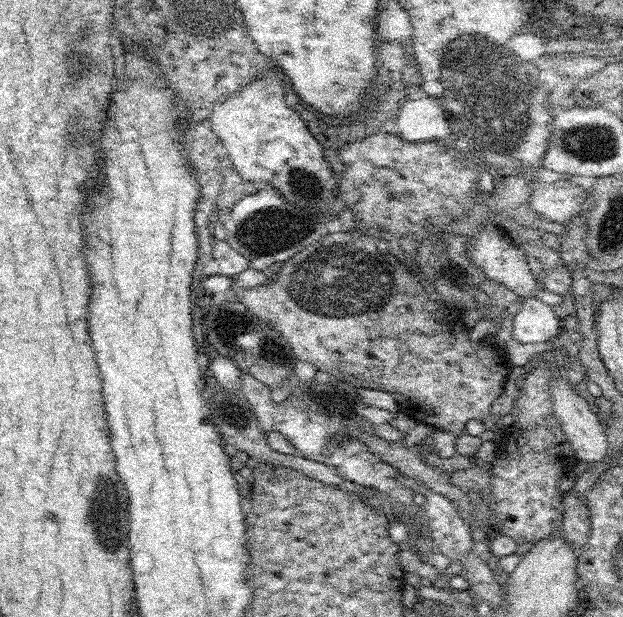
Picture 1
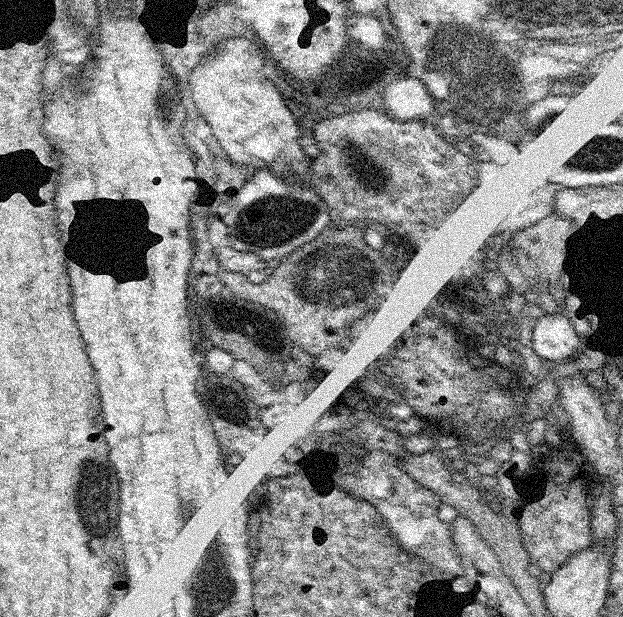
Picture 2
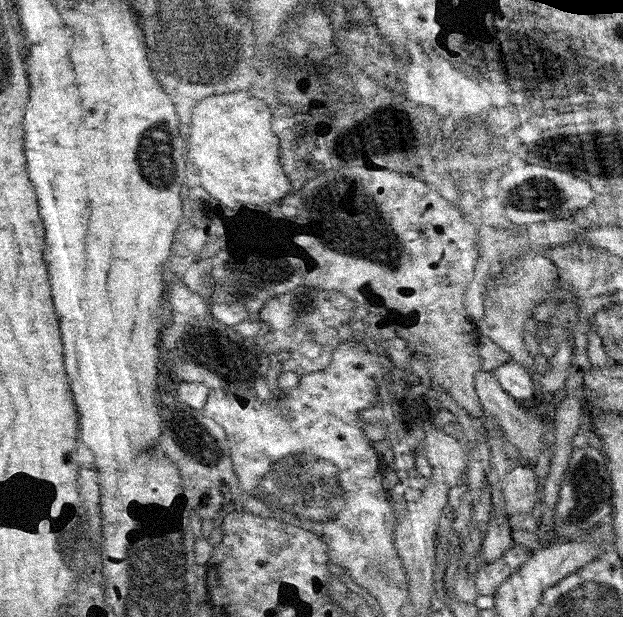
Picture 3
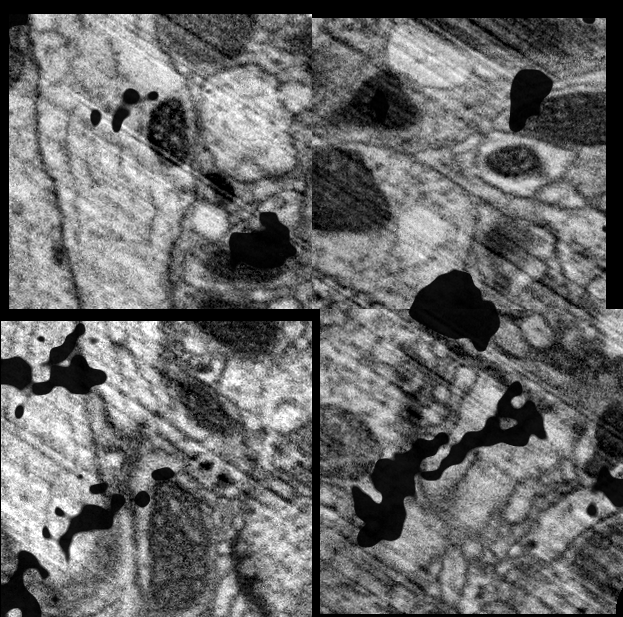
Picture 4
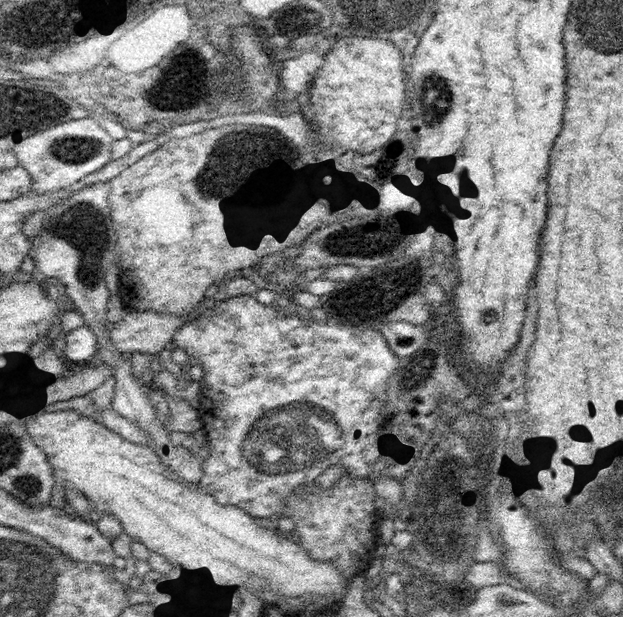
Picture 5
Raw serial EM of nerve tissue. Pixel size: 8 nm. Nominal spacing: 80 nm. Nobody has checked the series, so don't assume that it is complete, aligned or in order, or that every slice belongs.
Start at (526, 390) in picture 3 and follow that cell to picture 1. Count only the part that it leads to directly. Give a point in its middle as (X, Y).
(536, 322)

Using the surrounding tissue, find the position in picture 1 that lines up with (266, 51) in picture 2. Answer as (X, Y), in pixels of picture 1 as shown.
(293, 76)

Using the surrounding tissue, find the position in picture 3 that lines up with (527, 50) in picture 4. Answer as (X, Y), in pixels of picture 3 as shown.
(546, 83)

